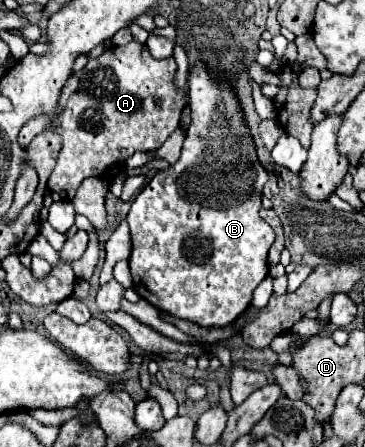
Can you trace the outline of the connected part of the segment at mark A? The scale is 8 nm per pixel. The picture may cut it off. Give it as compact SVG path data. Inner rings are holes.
M130 41L122 47L110 47L100 57L90 59L82 71L72 73L64 85L64 91L68 95L66 107L60 111L54 123L54 131L62 139L62 149L48 179L48 189L52 193L58 193L62 199L74 199L76 189L84 179L104 177L112 167L120 167L134 153L162 147L170 133L180 127L180 113L184 109L184 97L172 83L174 73L174 57L154 59L148 47L138 41Z

